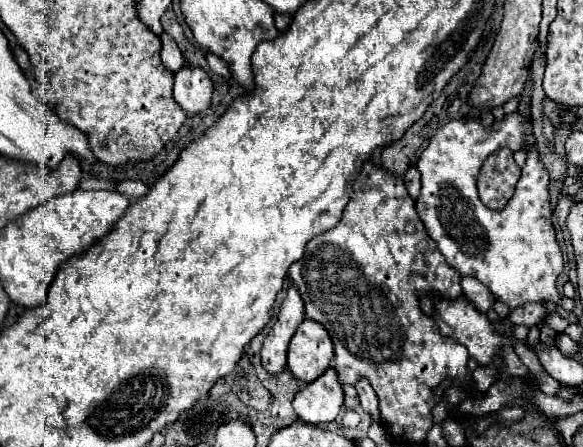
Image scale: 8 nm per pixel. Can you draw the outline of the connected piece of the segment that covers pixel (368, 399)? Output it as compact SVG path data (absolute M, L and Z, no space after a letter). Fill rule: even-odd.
M359 379L355 383L355 389L357 389L357 395L359 395L359 401L361 401L361 407L375 419L381 421L381 415L379 415L379 409L377 409L377 395L375 391L371 389L371 385L365 381L365 379Z

